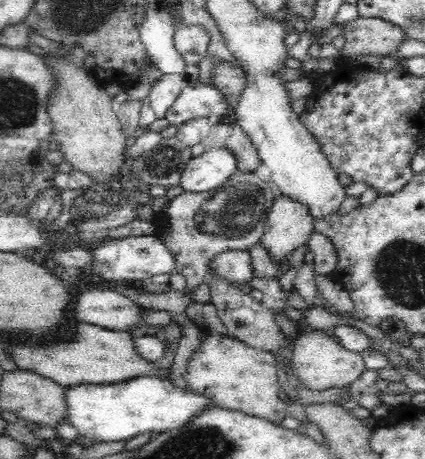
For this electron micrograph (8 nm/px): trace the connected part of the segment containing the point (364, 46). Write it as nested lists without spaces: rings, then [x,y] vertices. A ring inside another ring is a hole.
[[[360,16],[342,24],[342,35],[346,38],[346,55],[355,60],[369,55],[395,56],[400,44],[408,39],[406,31],[392,22]]]

